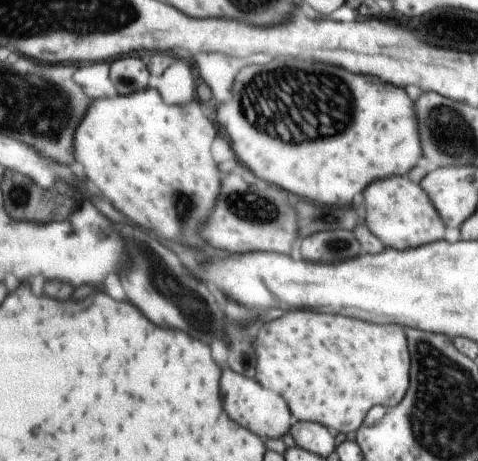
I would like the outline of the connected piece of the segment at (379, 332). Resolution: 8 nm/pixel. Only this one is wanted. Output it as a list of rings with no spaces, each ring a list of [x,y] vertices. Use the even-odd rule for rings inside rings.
[[[293,311],[263,323],[251,341],[255,355],[255,379],[266,390],[281,393],[299,421],[315,422],[345,435],[356,431],[373,407],[393,407],[404,397],[409,385],[409,353],[405,333],[399,325],[373,325],[341,315]]]

